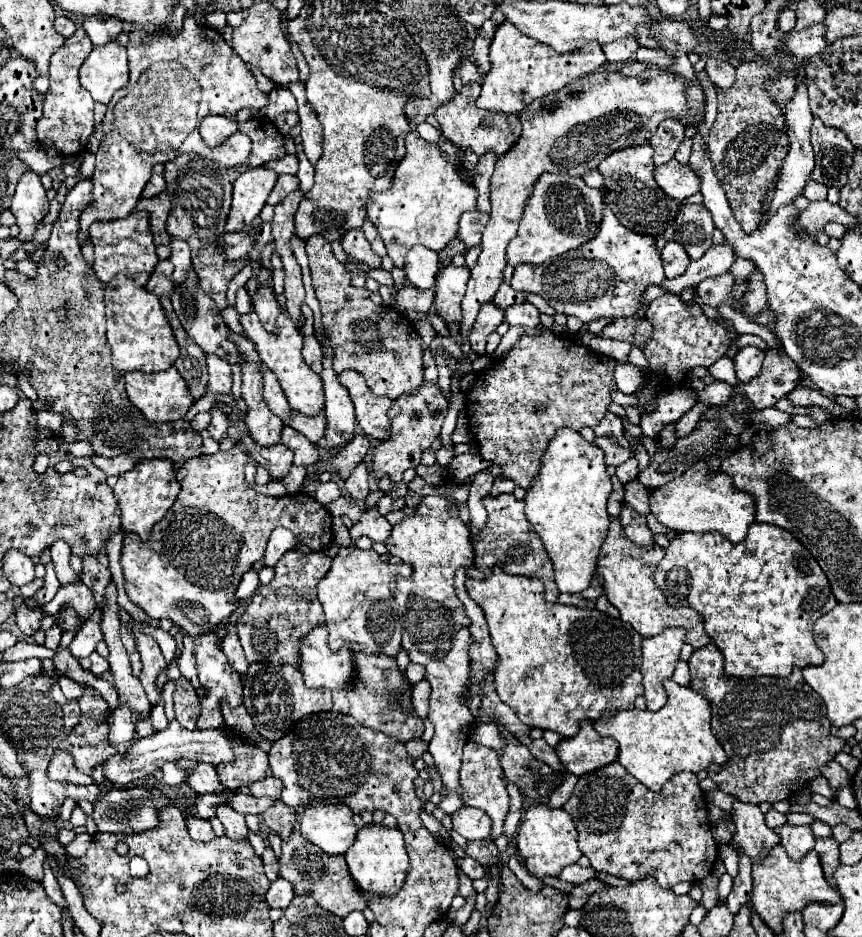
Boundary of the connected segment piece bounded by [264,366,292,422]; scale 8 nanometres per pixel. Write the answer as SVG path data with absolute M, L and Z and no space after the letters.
M264 366L264 400L268 402L270 410L282 418L284 422L292 418L292 410L290 410L290 404L282 392L282 388L278 386L278 380L276 376Z

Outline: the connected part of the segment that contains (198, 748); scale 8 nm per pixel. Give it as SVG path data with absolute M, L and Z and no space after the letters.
M170 720L168 726L152 736L140 738L134 742L134 746L126 754L116 754L104 764L104 774L106 780L112 784L126 786L138 778L150 776L154 770L162 768L166 762L176 762L180 758L196 760L196 762L208 762L208 764L224 764L234 760L234 750L232 750L232 736L228 736L226 730L186 730L180 728L177 720Z

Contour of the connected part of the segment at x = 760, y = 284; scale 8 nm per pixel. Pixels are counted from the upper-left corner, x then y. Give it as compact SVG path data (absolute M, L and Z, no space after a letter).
M754 270L750 274L750 282L748 282L748 292L744 296L744 304L746 304L746 312L748 314L756 314L762 308L768 306L768 298L766 298L766 286L764 286L764 278L758 270Z

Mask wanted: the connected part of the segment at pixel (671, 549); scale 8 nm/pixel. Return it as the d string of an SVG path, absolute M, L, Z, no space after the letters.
M754 522L748 530L748 536L744 542L740 544L732 544L728 542L722 534L718 532L704 532L704 534L696 534L696 532L680 532L672 542L670 546L664 550L664 558L658 562L656 566L656 572L654 572L654 582L660 586L660 590L664 592L668 604L672 606L688 606L692 610L696 610L698 614L704 616L704 628L706 628L706 634L710 636L710 640L718 646L718 650L722 652L724 656L724 672L728 672L730 676L736 676L736 678L754 678L754 676L782 676L782 678L788 678L792 674L792 668L794 666L820 666L824 662L824 654L822 650L816 646L814 642L814 622L830 612L834 606L838 606L838 600L836 596L832 594L832 588L830 588L830 582L826 578L826 574L822 572L822 568L818 566L818 562L814 560L814 556L784 528L780 526L772 526L772 524L762 524L762 522Z

